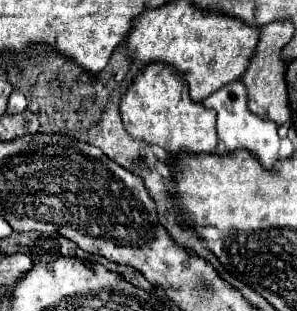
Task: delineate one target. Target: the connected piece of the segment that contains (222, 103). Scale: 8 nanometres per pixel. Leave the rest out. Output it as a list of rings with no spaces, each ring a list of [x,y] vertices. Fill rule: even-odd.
[[[236,80],[236,82],[230,82],[230,84],[222,86],[214,94],[210,94],[202,104],[206,108],[216,110],[216,114],[218,114],[218,118],[216,118],[218,138],[226,144],[228,152],[246,150],[246,152],[250,152],[258,158],[262,168],[272,168],[274,166],[274,162],[278,160],[278,146],[280,146],[276,124],[270,122],[270,120],[262,120],[256,114],[248,112],[248,108],[246,108],[246,88],[244,88],[242,82]]]

